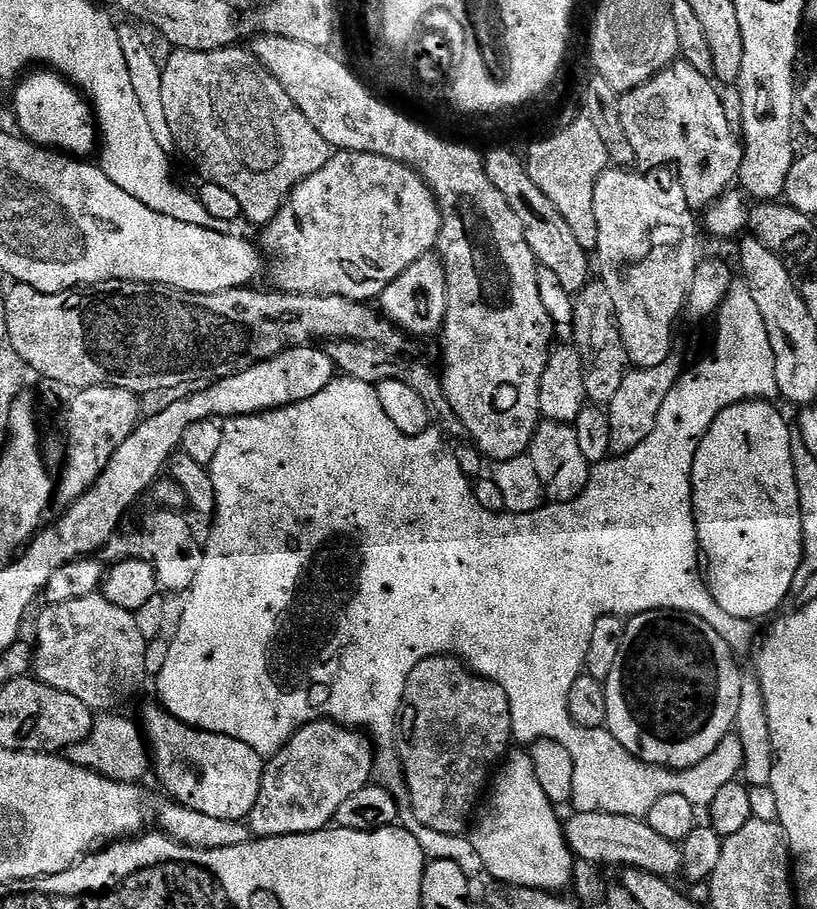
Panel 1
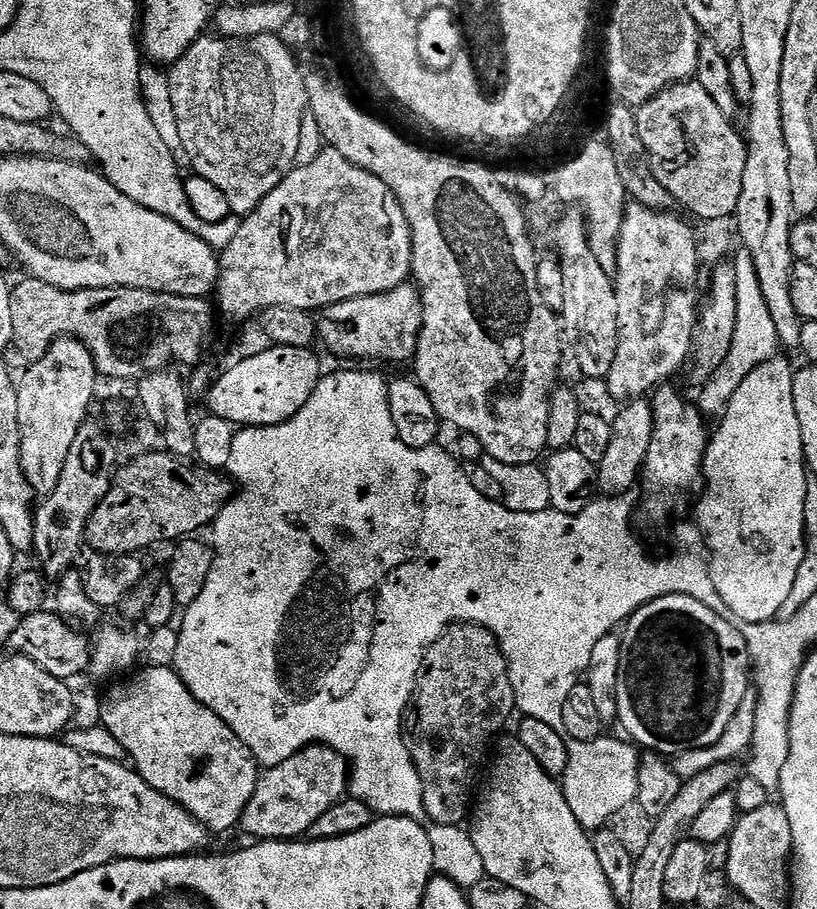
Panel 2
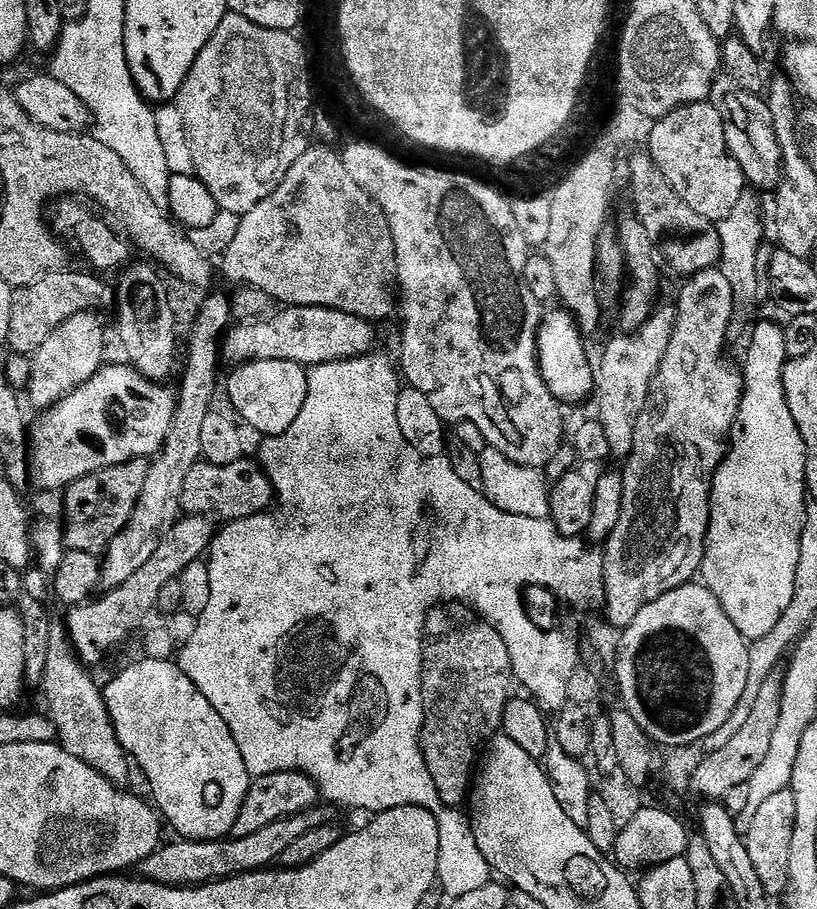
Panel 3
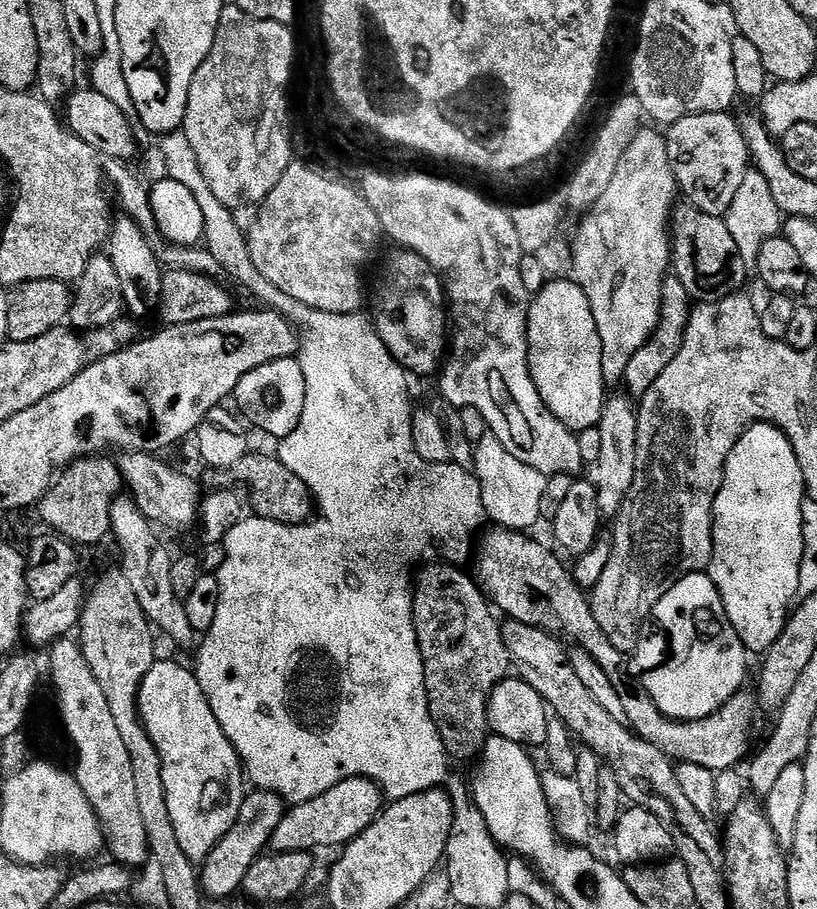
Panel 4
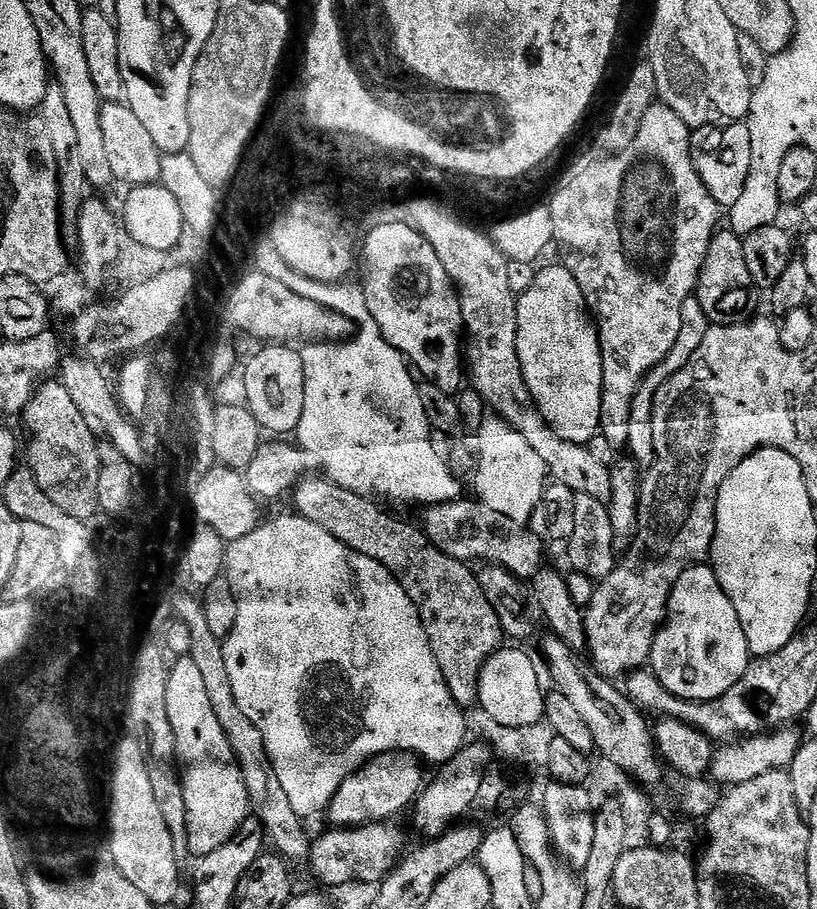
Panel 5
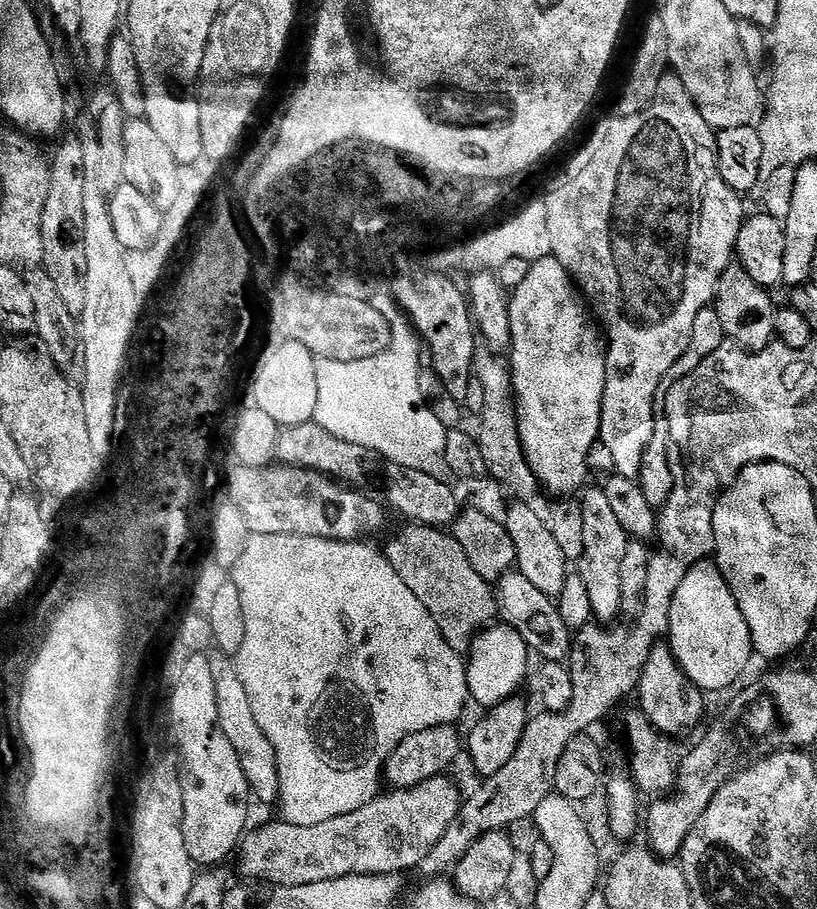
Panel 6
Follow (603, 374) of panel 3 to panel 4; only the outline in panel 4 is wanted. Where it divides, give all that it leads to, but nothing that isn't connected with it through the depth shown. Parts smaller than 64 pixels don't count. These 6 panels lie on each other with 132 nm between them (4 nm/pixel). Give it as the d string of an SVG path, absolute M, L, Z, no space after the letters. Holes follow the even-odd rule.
M609 395L604 402L602 418L598 425L602 434L602 451L594 465L596 473L590 476L592 485L598 494L598 506L605 517L615 517L620 507L626 502L630 488L634 486L636 473L636 443L638 442L638 426L636 425L637 409L627 395Z

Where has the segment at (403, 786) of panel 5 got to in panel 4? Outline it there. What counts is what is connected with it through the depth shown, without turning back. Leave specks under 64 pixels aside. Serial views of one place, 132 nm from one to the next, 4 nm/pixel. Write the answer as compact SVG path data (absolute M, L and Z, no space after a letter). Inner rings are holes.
M365 776L346 778L338 786L330 786L326 794L289 807L278 830L274 830L270 845L272 852L312 852L316 848L346 846L375 822L386 807L381 785Z

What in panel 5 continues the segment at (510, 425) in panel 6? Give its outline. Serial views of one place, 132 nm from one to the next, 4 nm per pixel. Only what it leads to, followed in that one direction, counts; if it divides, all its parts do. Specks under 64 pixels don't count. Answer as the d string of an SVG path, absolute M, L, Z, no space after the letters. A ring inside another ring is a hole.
M488 414L480 426L478 437L480 452L478 448L474 460L475 495L497 514L514 518L514 522L519 524L528 524L541 507L544 489L550 480L548 468L542 458L534 454L526 438L522 438L522 434L518 434L500 416Z

